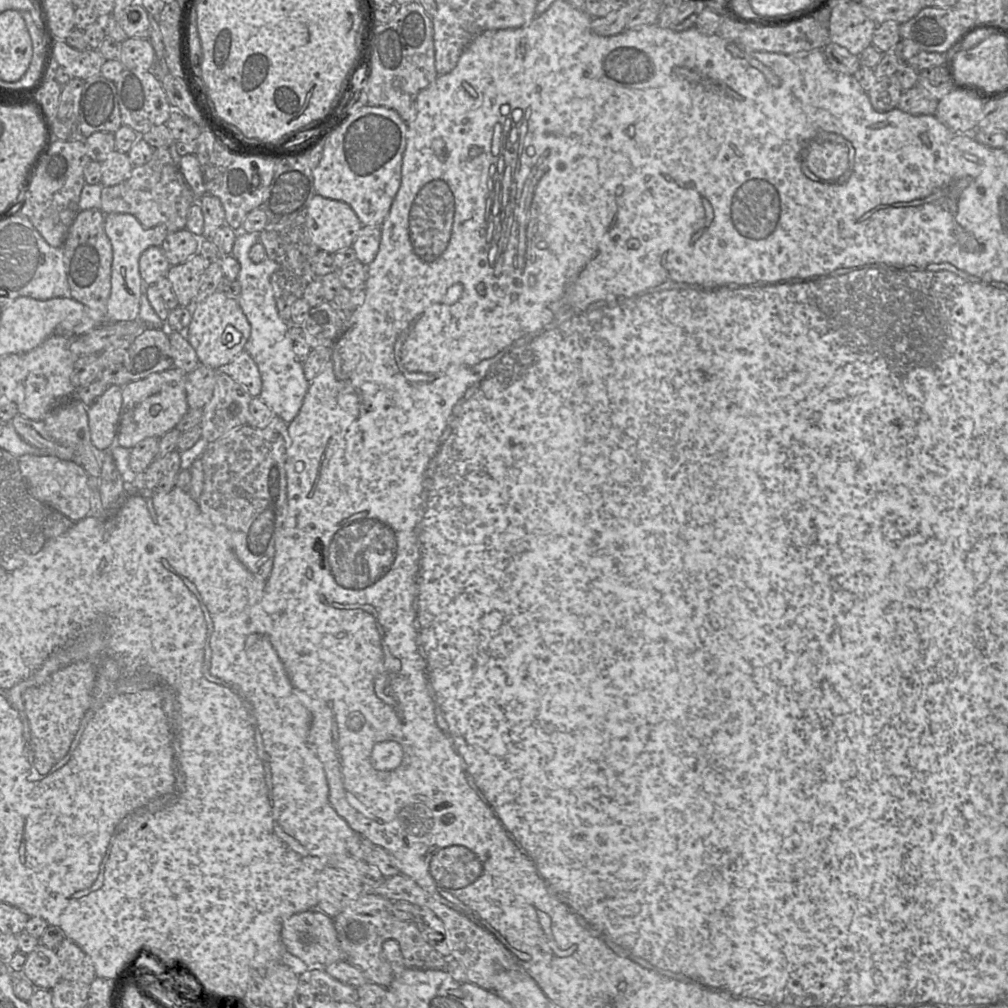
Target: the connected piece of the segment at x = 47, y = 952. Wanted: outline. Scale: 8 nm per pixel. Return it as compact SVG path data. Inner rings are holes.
M41 943L26 955L22 972L35 988L51 990L62 979L56 951Z

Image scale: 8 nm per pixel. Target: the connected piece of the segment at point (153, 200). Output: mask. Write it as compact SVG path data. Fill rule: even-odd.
M169 148L153 149L150 161L141 166L134 166L128 179L102 188L100 210L104 214L131 214L144 228L164 225L168 233L185 229L188 211L197 198L173 160Z

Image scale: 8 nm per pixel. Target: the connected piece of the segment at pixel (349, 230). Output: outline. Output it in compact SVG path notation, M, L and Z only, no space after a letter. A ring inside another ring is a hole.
M318 194L309 202L305 218L311 240L329 254L352 247L363 226L348 204Z

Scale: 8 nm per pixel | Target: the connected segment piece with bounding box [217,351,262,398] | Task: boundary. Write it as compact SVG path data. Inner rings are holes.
M241 352L224 368L217 370L223 370L235 382L245 387L253 398L261 393L262 380L258 366L247 352Z

